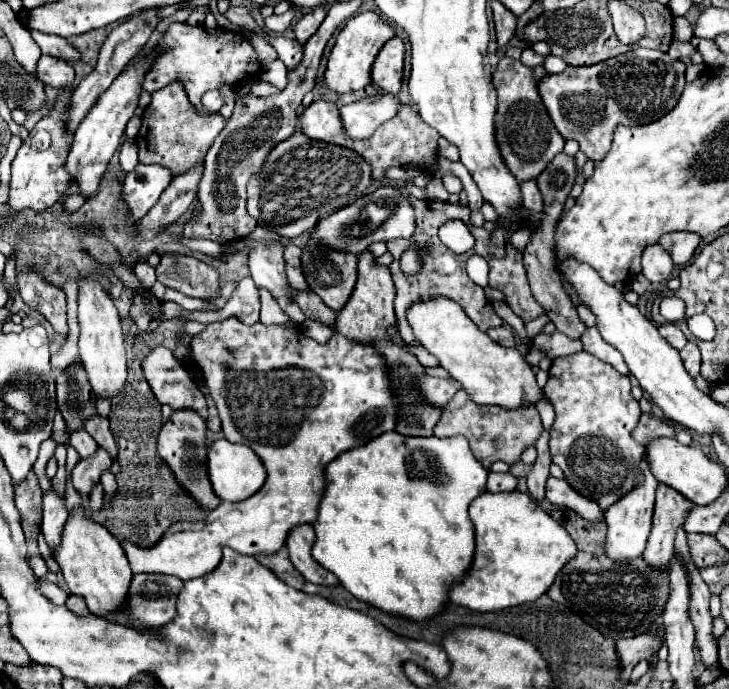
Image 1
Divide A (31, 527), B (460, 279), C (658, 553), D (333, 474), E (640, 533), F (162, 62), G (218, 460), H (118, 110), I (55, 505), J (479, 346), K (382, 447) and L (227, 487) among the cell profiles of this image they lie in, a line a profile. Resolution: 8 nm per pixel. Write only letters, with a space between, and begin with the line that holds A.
A
B
C
D K
E
F
G L
H
I
J

